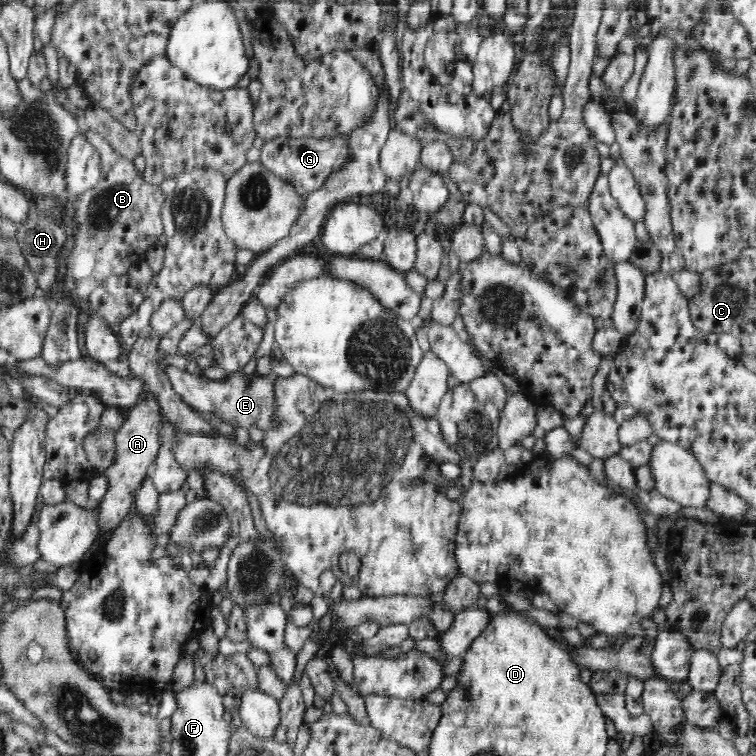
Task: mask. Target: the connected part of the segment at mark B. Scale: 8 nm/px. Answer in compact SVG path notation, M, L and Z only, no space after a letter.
M85 129L84 135L90 141L101 158L100 178L98 182L77 197L70 198L73 203L75 212L75 222L77 227L72 232L75 243L73 249L69 252L66 260L67 272L63 286L67 288L68 294L76 297L78 300L86 300L89 294L101 284L106 277L110 275L122 275L132 264L138 264L144 261L146 252L156 246L158 237L163 233L163 222L161 219L162 203L165 195L162 193L160 186L148 184L143 175L136 167L133 160L118 155L110 143L105 141L94 131Z

